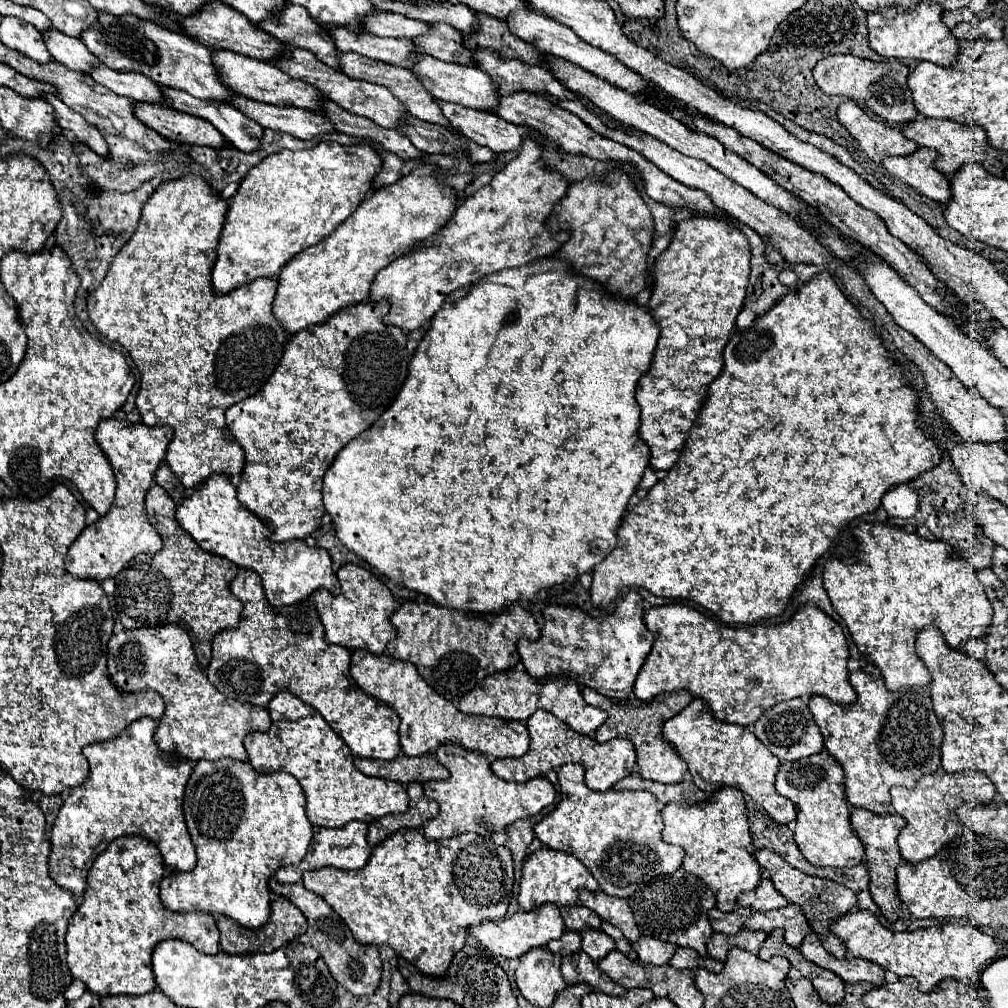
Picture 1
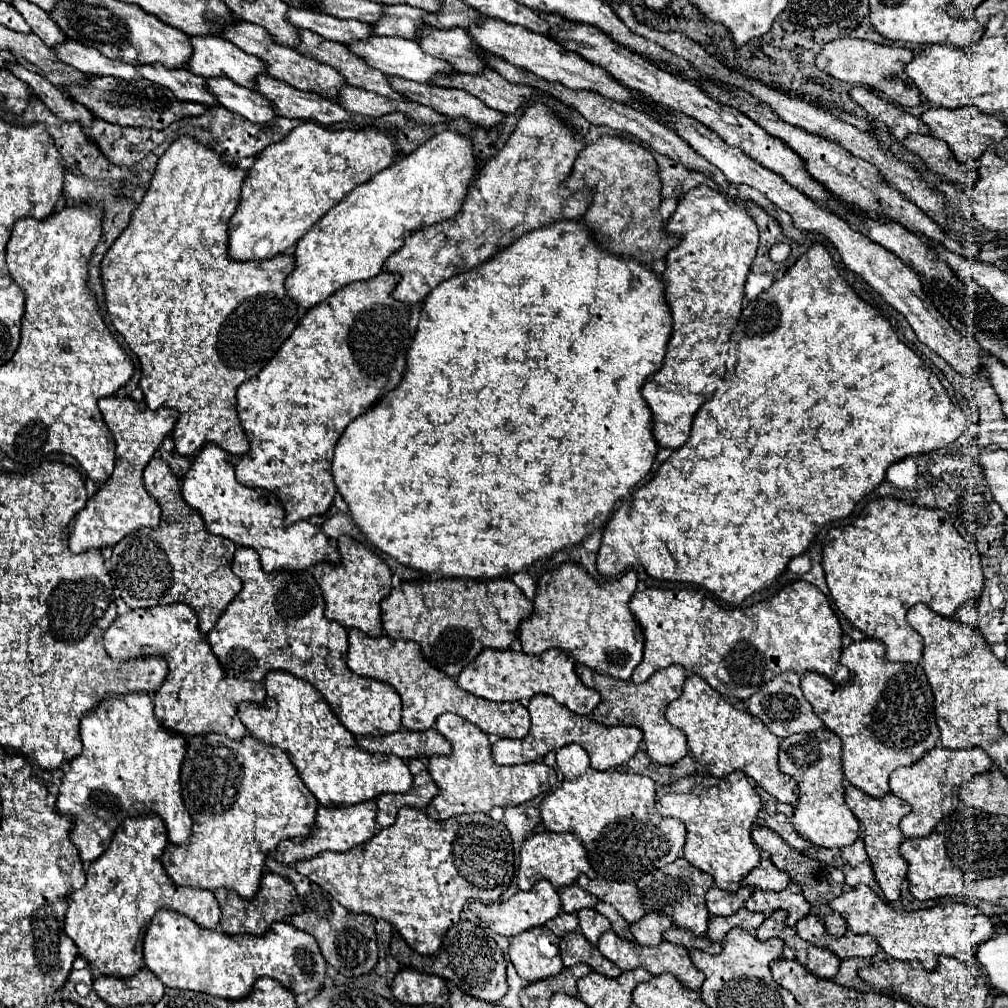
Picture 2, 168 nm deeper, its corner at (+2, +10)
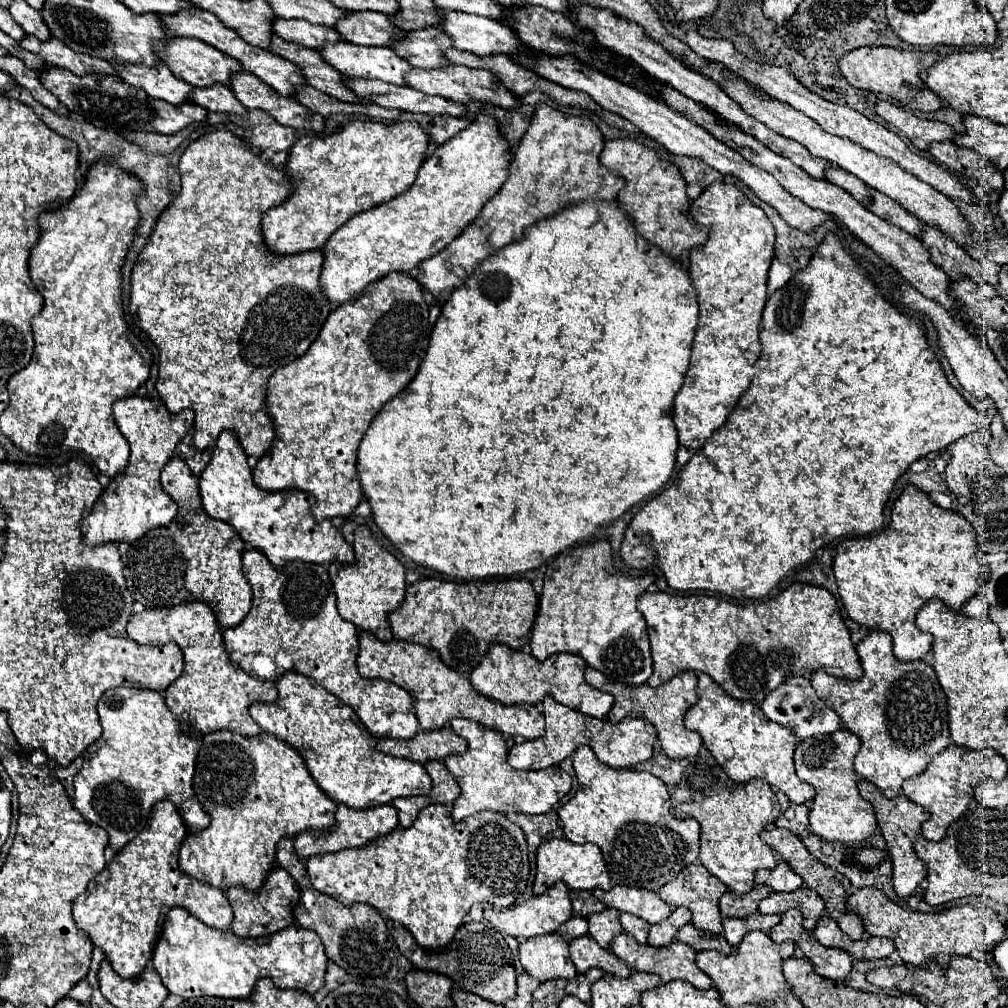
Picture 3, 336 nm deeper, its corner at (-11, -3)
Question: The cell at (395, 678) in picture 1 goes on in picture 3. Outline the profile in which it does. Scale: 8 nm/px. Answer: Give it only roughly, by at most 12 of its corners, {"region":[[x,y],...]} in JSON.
{"region":[[360,632],[358,672],[412,696],[424,730],[468,718],[536,740],[536,706],[480,696],[438,652]]}

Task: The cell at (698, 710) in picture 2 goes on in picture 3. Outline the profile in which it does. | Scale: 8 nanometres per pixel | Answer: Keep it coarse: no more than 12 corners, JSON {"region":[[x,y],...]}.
{"region":[[698,674],[684,726],[730,780],[764,778],[814,800],[794,772],[796,736]]}

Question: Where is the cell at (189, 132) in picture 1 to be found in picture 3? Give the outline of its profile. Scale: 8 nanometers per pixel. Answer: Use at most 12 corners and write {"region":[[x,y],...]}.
{"region":[[40,74],[70,110],[106,130],[176,134],[206,120],[104,74]]}

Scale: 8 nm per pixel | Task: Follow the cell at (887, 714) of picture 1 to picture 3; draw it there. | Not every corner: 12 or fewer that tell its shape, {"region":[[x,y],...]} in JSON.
{"region":[[886,632],[864,676],[812,688],[862,742],[854,770],[886,798],[948,748],[944,690]]}

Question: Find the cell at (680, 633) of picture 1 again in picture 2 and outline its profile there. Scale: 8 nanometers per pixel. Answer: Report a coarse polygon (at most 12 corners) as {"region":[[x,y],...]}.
{"region":[[807,581],[749,607],[647,587],[633,681],[683,665],[749,699],[777,673],[845,683],[841,625]]}

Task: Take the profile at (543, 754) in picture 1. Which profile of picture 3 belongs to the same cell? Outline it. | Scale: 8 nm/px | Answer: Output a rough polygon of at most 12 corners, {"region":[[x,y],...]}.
{"region":[[552,698],[546,732],[516,744],[514,770],[558,766],[584,744],[610,768],[652,758],[656,730],[642,718],[612,724]]}

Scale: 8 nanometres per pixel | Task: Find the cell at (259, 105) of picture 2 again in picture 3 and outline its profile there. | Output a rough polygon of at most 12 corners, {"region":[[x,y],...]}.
{"region":[[228,86],[196,88],[190,102],[244,116],[248,110]]}

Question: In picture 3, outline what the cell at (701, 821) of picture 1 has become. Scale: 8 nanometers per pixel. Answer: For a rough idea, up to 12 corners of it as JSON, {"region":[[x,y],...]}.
{"region":[[712,754],[672,792],[696,818],[700,862],[732,892],[774,870],[760,842],[776,820],[766,780],[732,782]]}

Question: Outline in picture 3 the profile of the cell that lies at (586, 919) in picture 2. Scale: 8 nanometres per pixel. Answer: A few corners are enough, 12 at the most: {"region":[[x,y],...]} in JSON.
{"region":[[618,910],[588,916],[590,936],[606,950],[622,932]]}

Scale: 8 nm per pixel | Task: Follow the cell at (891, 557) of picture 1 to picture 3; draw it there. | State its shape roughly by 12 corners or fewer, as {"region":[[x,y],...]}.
{"region":[[908,486],[876,536],[846,538],[832,570],[848,616],[888,632],[900,662],[988,572],[970,522]]}

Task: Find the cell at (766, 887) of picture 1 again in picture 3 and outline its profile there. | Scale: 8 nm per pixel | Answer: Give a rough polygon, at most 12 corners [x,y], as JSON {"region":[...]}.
{"region":[[780,862],[774,870],[760,870],[756,886],[774,892],[792,892],[802,878]]}

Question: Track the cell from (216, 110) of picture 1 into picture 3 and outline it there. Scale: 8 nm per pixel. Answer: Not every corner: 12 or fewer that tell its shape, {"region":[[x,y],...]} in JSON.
{"region":[[112,62],[124,82],[174,106],[190,102],[194,86],[166,64],[148,68]]}

